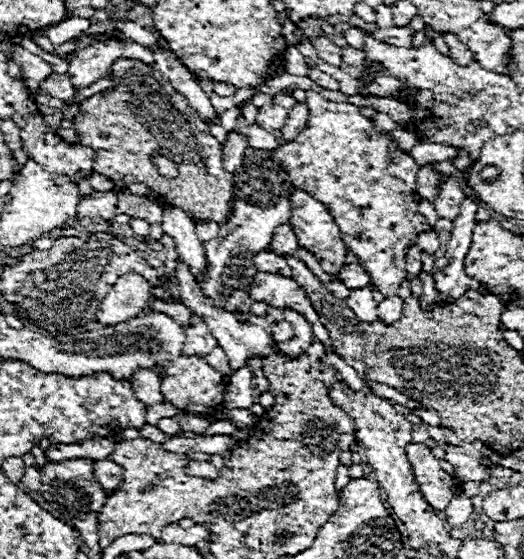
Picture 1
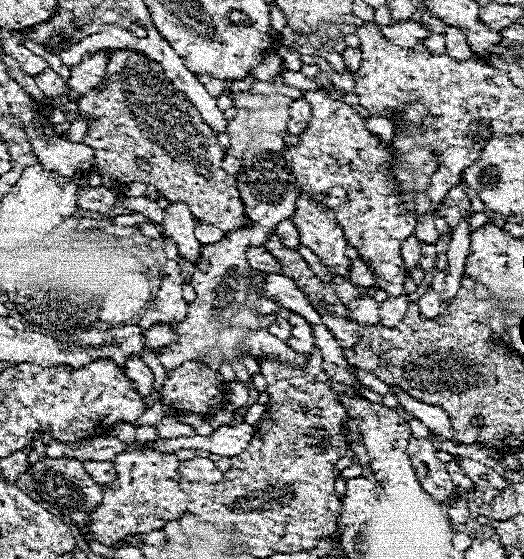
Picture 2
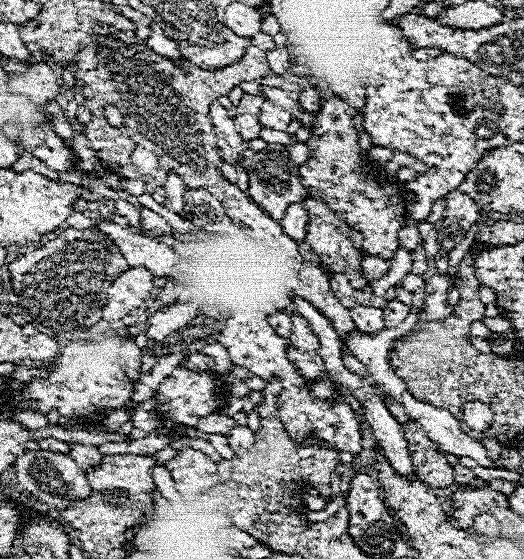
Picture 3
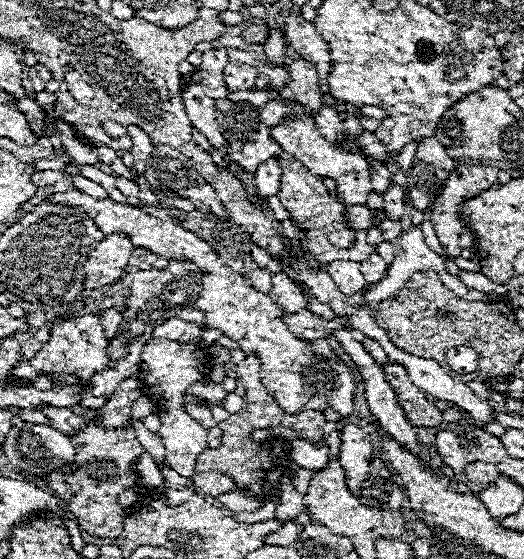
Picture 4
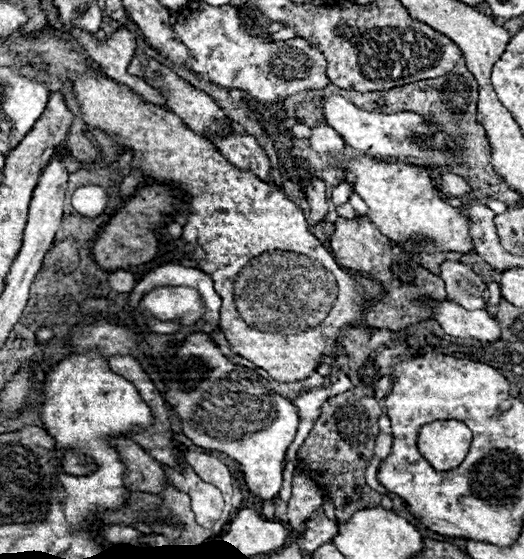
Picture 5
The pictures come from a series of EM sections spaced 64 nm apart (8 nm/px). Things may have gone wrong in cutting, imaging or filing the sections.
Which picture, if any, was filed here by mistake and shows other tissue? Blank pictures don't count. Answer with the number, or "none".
5

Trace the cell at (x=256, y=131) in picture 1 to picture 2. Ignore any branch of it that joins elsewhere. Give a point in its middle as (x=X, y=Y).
(x=273, y=142)

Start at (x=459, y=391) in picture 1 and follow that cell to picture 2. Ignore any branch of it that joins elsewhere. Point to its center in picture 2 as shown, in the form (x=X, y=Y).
(x=450, y=361)

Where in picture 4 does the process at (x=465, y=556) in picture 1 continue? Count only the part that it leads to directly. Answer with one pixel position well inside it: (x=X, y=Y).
(x=503, y=498)

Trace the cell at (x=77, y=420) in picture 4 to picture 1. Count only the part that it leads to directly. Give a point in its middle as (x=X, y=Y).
(x=109, y=474)

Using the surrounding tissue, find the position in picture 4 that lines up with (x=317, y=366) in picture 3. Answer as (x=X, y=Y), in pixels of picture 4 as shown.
(x=299, y=323)

